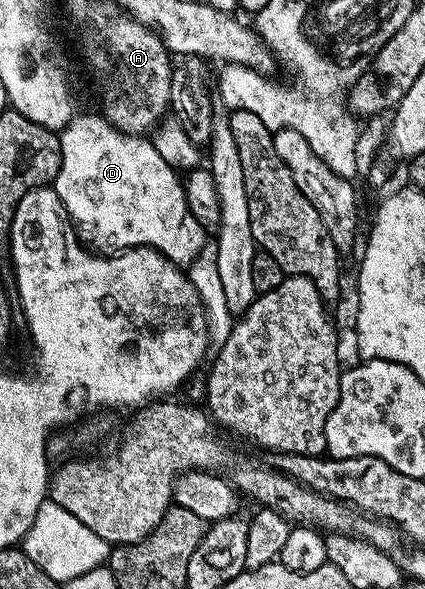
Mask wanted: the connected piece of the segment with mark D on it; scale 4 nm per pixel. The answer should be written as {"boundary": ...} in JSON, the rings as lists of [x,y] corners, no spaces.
{"boundary":[[[74,116],[69,126],[60,134],[59,157],[65,162],[61,165],[61,173],[67,177],[81,177],[81,189],[89,189],[89,197],[93,197],[93,221],[97,221],[97,229],[101,229],[101,241],[105,241],[105,251],[124,251],[138,245],[148,245],[158,249],[169,261],[178,267],[188,267],[199,255],[200,249],[207,240],[207,230],[191,215],[185,198],[186,186],[177,178],[178,170],[163,159],[161,149],[145,141],[144,136],[129,136],[118,133],[104,117]]]}

